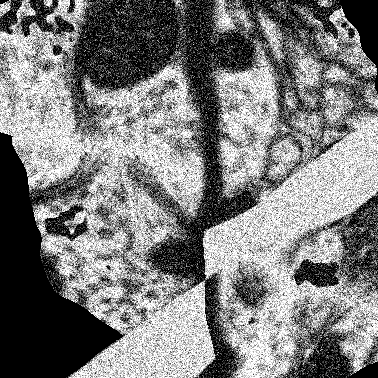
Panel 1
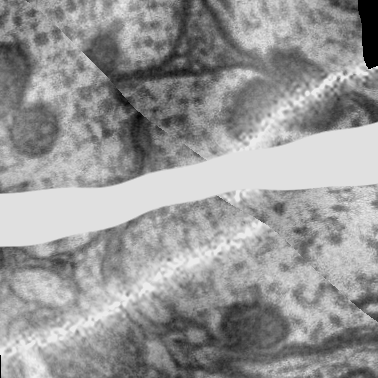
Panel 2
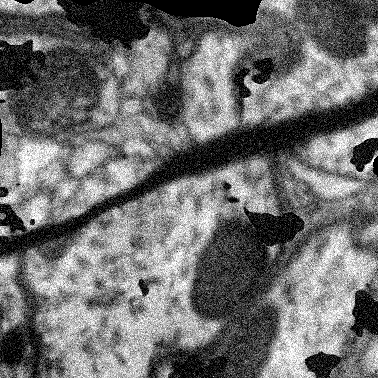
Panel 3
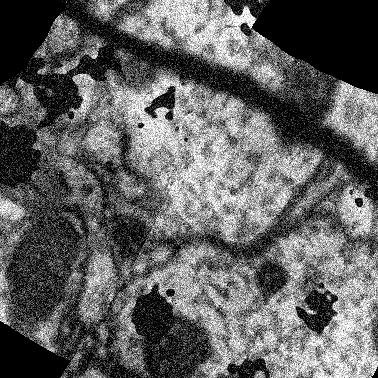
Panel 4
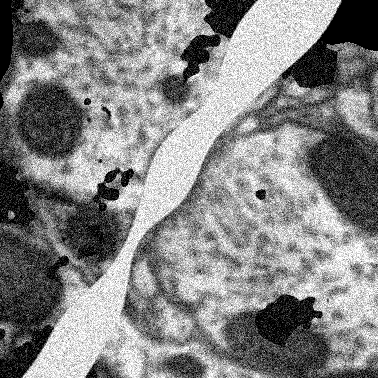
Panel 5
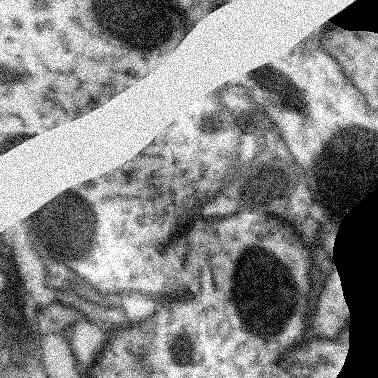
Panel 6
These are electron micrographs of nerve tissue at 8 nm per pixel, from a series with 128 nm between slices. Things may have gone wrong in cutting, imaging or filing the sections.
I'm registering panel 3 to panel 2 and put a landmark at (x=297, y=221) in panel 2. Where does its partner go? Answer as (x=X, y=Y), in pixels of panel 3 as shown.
(x=128, y=295)

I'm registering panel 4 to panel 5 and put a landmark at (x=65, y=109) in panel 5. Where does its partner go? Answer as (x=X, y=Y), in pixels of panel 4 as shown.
(x=195, y=339)

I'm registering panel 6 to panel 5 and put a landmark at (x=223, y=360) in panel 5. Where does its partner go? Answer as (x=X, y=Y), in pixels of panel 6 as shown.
(x=179, y=6)

